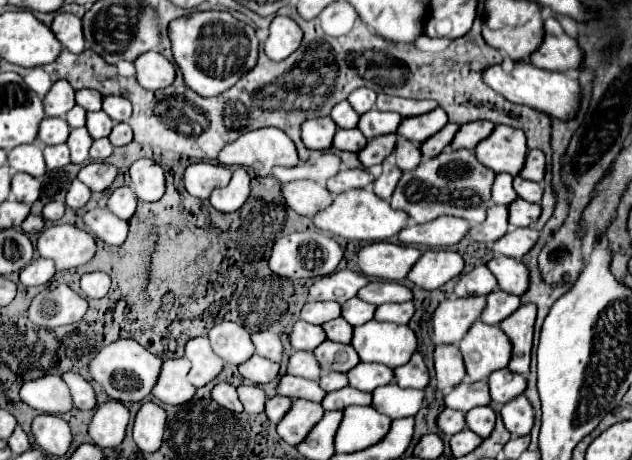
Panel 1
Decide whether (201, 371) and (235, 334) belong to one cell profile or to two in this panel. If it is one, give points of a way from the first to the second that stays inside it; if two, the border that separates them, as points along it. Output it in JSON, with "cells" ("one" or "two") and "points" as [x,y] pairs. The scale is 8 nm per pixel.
{"cells":"two","points":[[207,336],[210,340],[214,353],[216,353],[216,355],[219,355],[225,361],[225,364]]}

